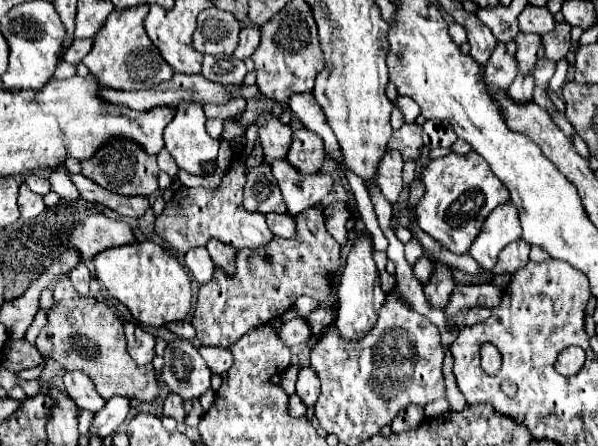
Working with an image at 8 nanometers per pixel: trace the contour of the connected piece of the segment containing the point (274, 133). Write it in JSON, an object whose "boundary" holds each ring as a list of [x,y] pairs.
{"boundary":[[[261,111],[257,117],[257,129],[259,129],[265,161],[271,163],[273,159],[283,159],[289,149],[289,141],[293,133],[291,127],[283,125],[279,117],[271,115],[269,111]]]}

